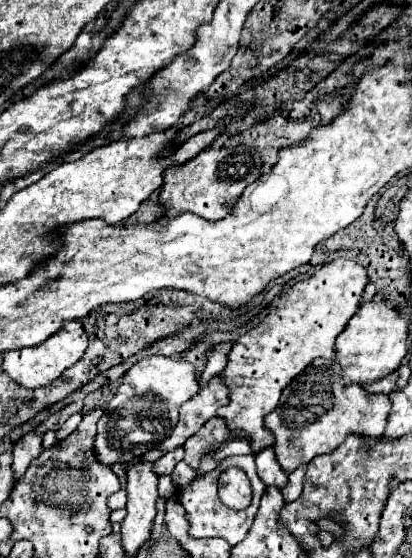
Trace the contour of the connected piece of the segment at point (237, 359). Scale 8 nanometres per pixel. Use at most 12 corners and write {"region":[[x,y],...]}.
{"region":[[335,259],[229,351],[217,411],[253,455],[281,391],[359,309],[367,269]]}

